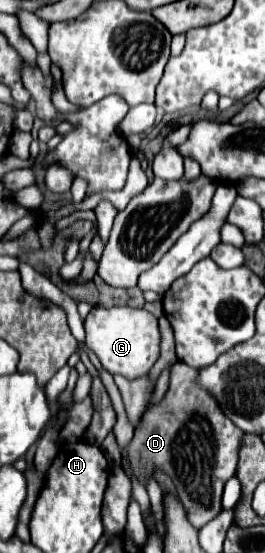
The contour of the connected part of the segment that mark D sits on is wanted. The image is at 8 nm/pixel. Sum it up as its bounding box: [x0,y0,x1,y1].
[128,364,244,528]

